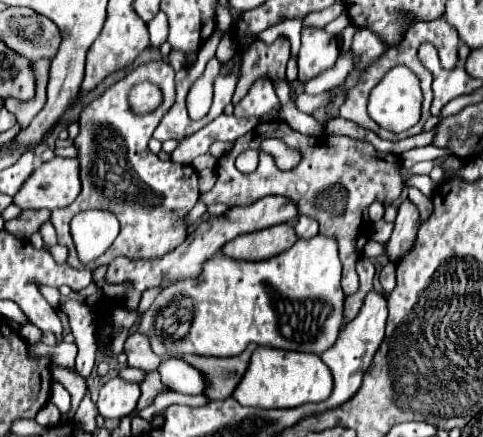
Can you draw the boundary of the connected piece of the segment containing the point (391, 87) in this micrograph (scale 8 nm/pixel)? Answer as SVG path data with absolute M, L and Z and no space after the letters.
M395 66L377 84L377 94L373 92L369 96L367 112L381 128L391 130L391 132L403 132L417 124L421 116L421 102L423 102L423 94L421 94L419 80L415 78L415 74L407 66Z

